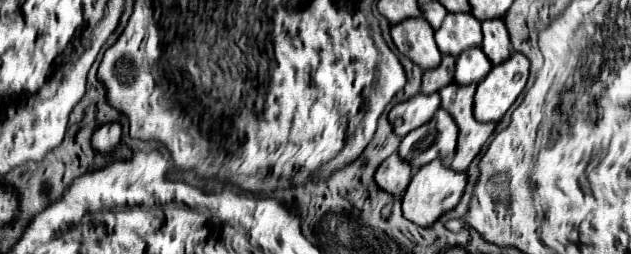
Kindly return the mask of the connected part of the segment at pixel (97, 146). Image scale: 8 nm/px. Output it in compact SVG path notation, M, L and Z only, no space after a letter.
M110 122L110 124L100 126L100 128L94 132L90 144L92 144L92 148L94 148L96 152L108 154L108 152L112 152L112 150L118 146L118 142L120 142L120 124Z

